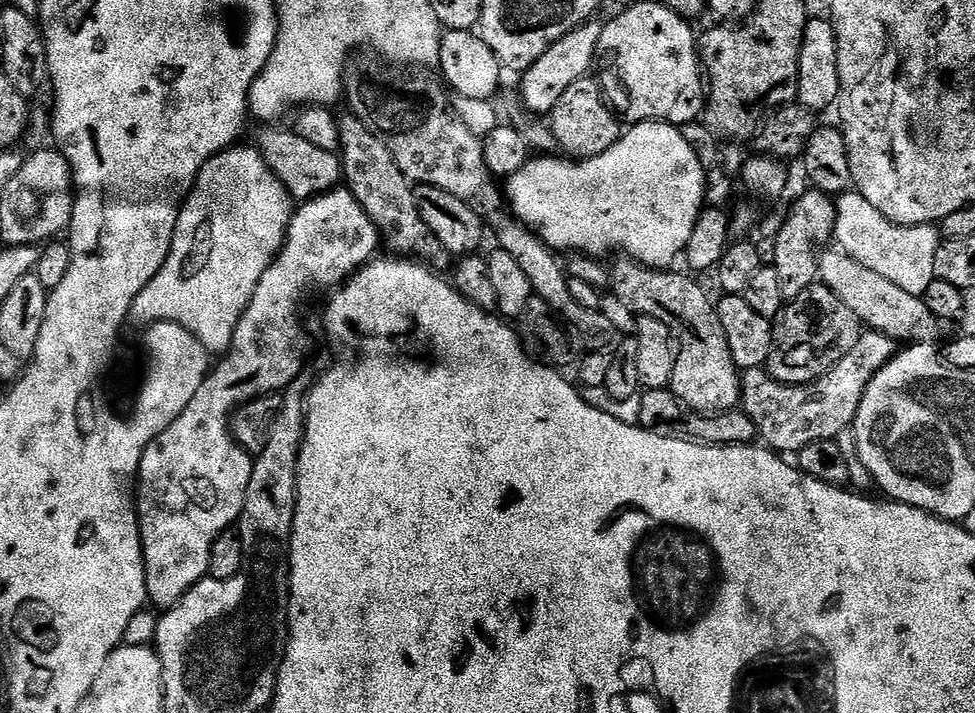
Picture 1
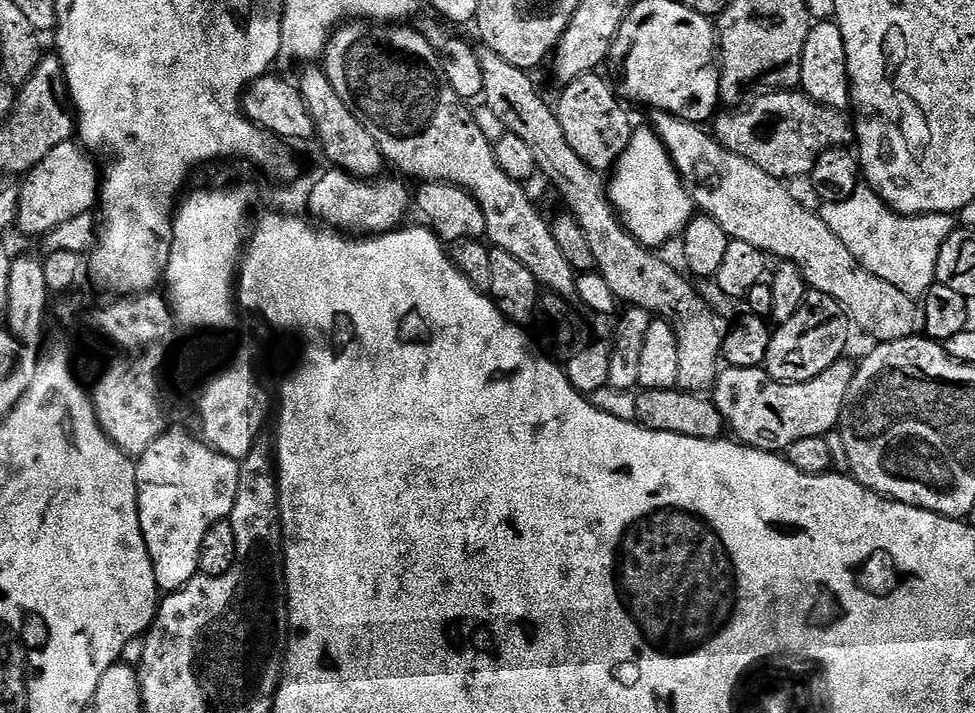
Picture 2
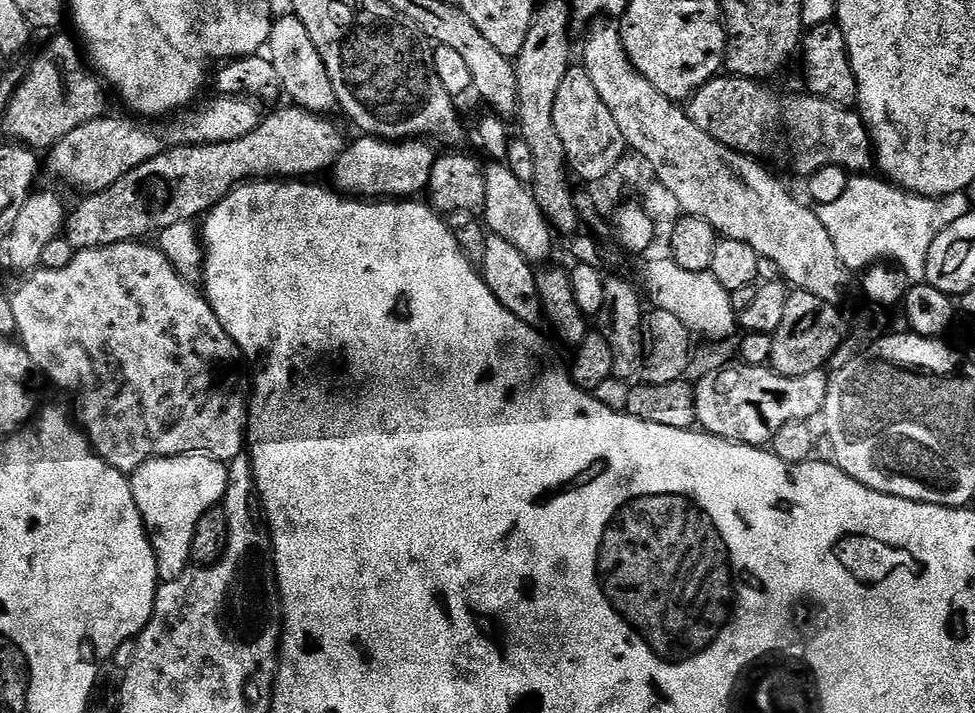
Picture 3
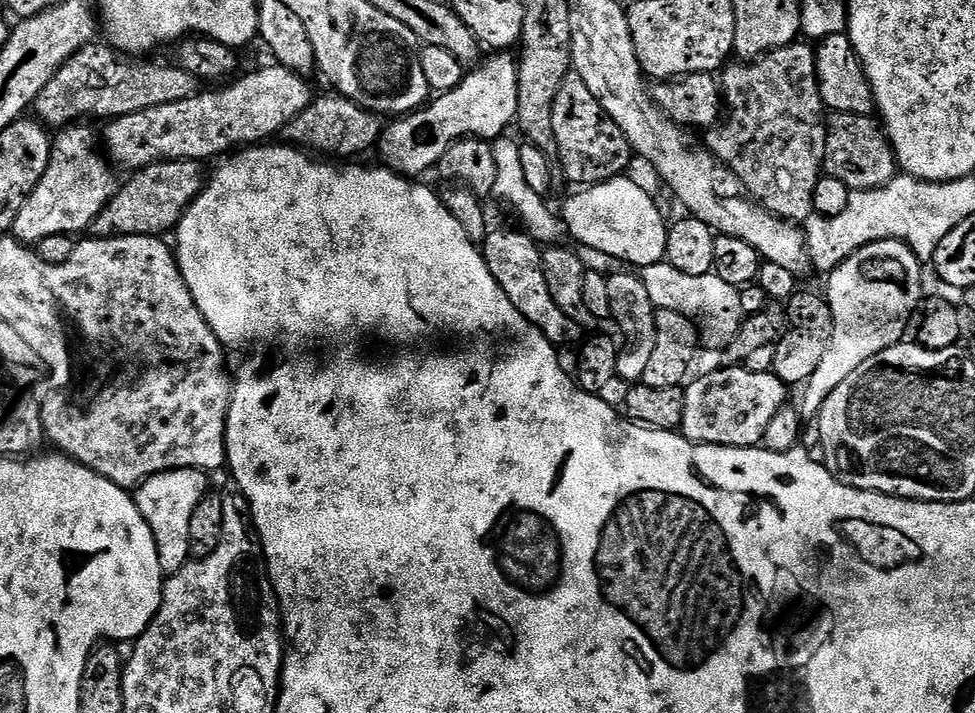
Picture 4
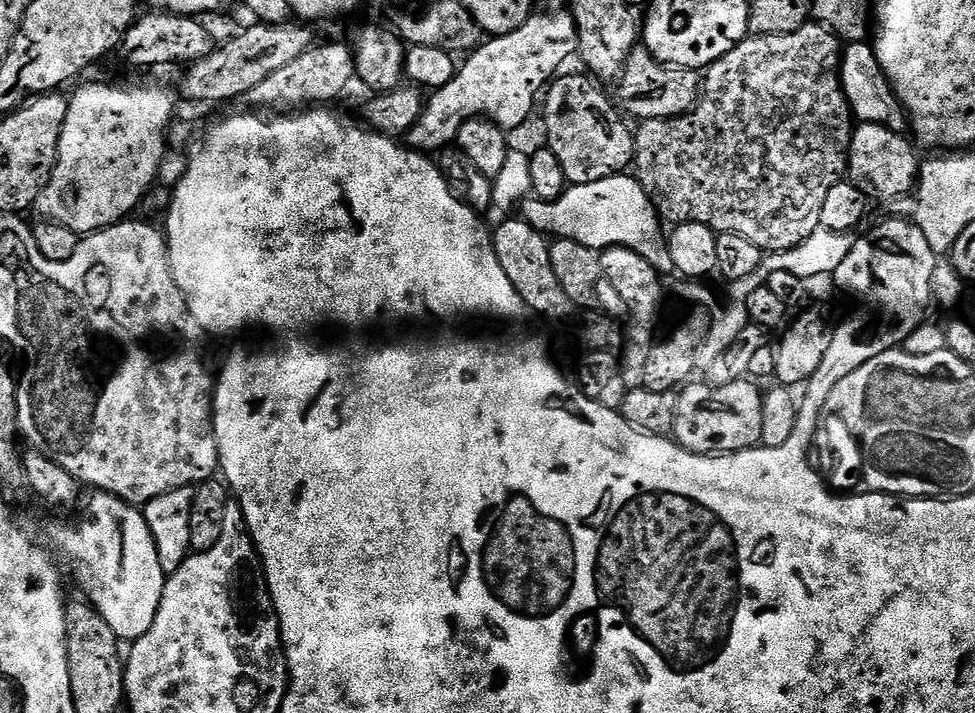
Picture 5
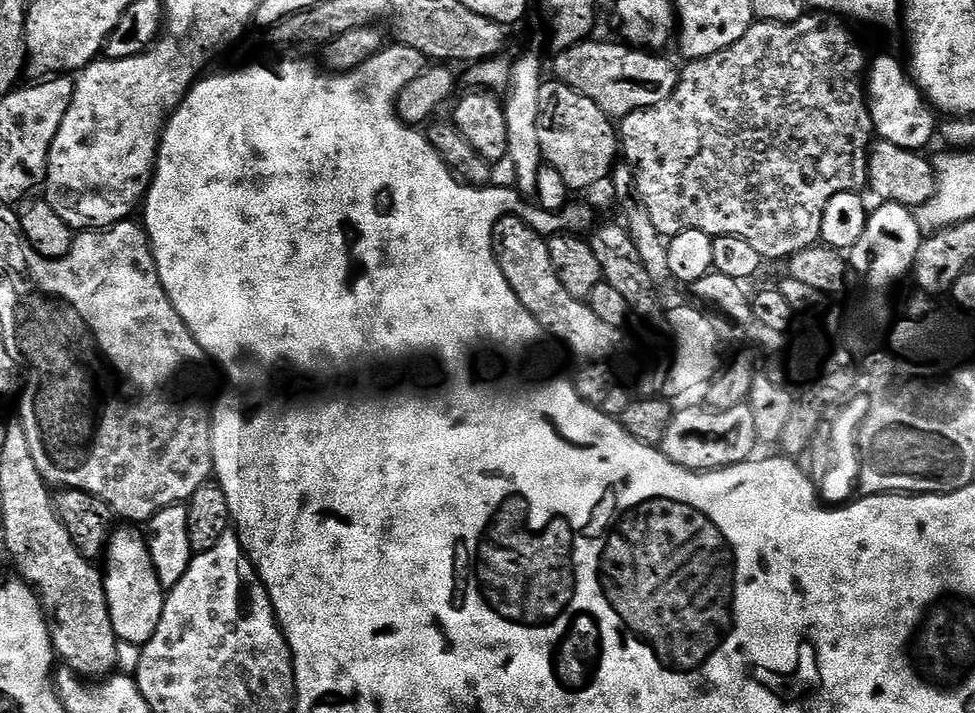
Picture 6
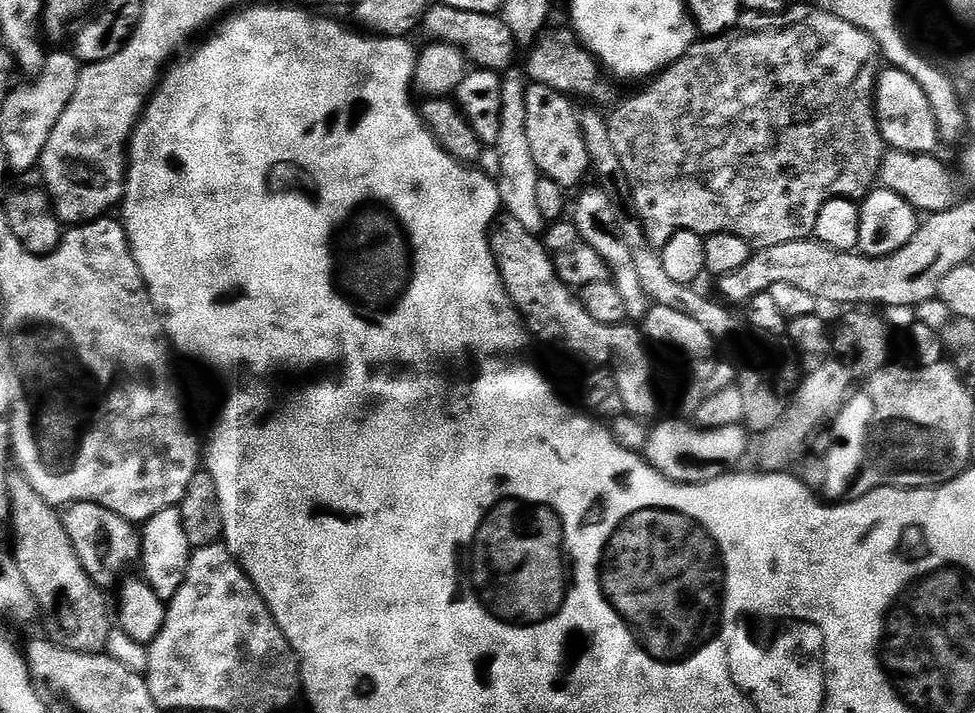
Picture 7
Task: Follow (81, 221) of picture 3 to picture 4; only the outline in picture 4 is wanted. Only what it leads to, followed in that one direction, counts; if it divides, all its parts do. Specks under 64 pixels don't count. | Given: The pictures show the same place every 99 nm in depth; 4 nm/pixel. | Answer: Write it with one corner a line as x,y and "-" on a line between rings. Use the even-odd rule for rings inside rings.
328,90
325,96
317,95
312,104
288,124
286,136
292,139
289,141
293,145
328,158
356,158
359,152
379,145
380,134
385,127
385,121
376,113
358,106
335,90
-
161,160
158,164
151,164
145,168
133,171
128,181
123,181
122,187
116,196
98,214
98,218
91,226
93,237
107,238
110,236
158,236
163,237
164,232
171,233
184,217
184,211
200,197
200,191
206,187
205,165
199,160

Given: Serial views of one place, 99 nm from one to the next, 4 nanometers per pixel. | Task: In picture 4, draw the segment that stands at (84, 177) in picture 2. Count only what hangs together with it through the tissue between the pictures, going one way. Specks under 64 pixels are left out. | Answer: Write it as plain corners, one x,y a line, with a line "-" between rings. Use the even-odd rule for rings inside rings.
275,62
269,68
260,68
257,72
248,72
244,77
233,79
223,86
216,86
213,92
197,91
190,98
182,98
182,102
166,102
166,106
150,106
150,110
138,114
126,114
107,121
108,129
102,136
102,148
107,159
113,165
139,170
158,164
161,160
199,160
208,162
211,156
223,157
233,150
245,146
255,146
273,139
275,132
283,133
288,124
306,110
314,99
314,91
305,77
299,76
294,70
283,68

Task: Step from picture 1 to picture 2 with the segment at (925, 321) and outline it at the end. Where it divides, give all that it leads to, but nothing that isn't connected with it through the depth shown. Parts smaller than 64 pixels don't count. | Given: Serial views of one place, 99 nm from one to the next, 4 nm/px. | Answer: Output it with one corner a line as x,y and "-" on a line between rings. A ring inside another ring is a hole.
653,111
651,116
651,127
672,159
672,166
680,176
680,181
684,183
689,199
703,215
714,218
714,222
718,222
718,226
726,230
729,240
750,242
750,246
758,246
758,250
776,254
782,261
796,265
804,275
805,285
811,291
830,294
830,298
834,298
844,307
851,323
855,327
857,324
866,335
873,336
873,341
889,344
907,336
917,335
917,301
902,294
898,286
890,286
890,282
878,278
878,274
870,274
870,270
863,268
854,258
854,254
850,254
850,250
846,250
846,246
842,246
842,242
834,238
826,222
821,220
815,211
803,208
788,193
789,185
785,181
776,180
766,174
766,170
758,170
754,162
746,162
746,158
738,158
738,154
727,152
701,125
679,120
668,112

